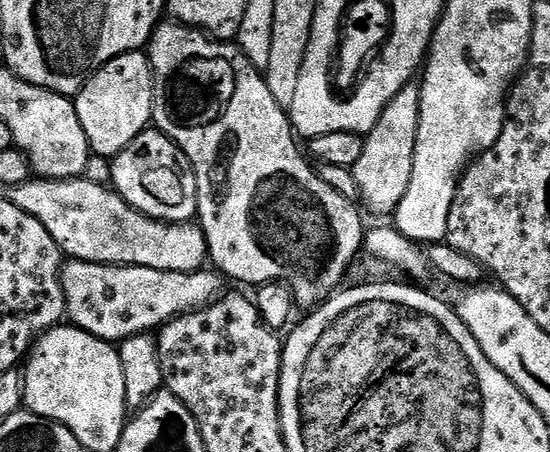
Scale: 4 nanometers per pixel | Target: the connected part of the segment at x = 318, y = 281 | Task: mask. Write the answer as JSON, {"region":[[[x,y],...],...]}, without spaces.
{"region":[[[161,22],[150,41],[150,59],[154,90],[152,124],[155,131],[170,137],[192,163],[196,175],[196,216],[208,240],[211,263],[216,263],[225,277],[233,276],[240,284],[287,284],[301,309],[319,308],[345,283],[344,275],[352,259],[365,247],[366,227],[360,217],[361,209],[322,182],[301,145],[296,145],[298,137],[289,113],[274,102],[267,79],[235,43],[215,39],[187,24]]]}

